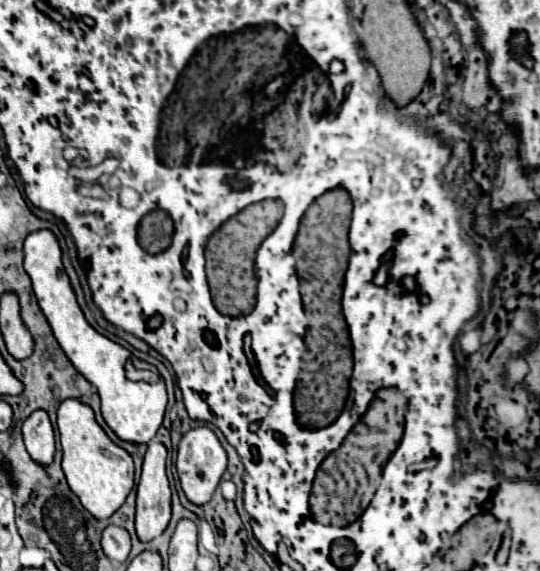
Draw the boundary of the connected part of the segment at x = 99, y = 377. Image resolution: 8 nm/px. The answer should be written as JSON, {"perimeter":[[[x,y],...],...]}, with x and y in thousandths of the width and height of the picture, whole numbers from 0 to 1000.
{"perimeter":[[[67,405],[56,408],[44,422],[44,475],[52,478],[59,492],[59,510],[67,517],[70,538],[81,548],[96,587],[104,590],[107,604],[122,618],[126,632],[137,639],[137,646],[181,681],[185,692],[185,720],[196,737],[196,744],[215,758],[219,769],[241,772],[241,776],[267,776],[289,762],[289,755],[300,744],[304,720],[307,720],[307,678],[296,664],[285,674],[263,671],[263,667],[237,667],[230,660],[230,636],[241,622],[230,608],[207,601],[204,594],[178,583],[156,559],[156,548],[148,545],[141,531],[141,517],[126,496],[122,478],[115,478],[115,440],[107,433],[107,422],[96,405]]]}

